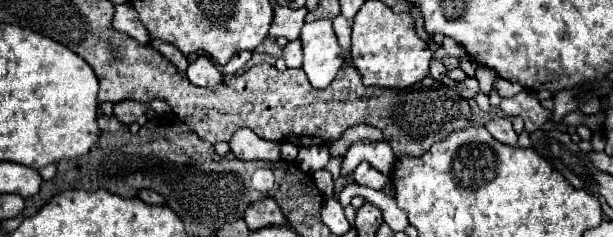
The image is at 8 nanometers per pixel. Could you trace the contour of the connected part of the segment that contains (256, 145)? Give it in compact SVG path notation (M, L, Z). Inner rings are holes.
M239 128L233 134L233 138L229 140L229 146L231 146L231 152L239 160L267 160L267 162L277 162L281 158L279 142L263 140L253 130L249 130L249 128Z

